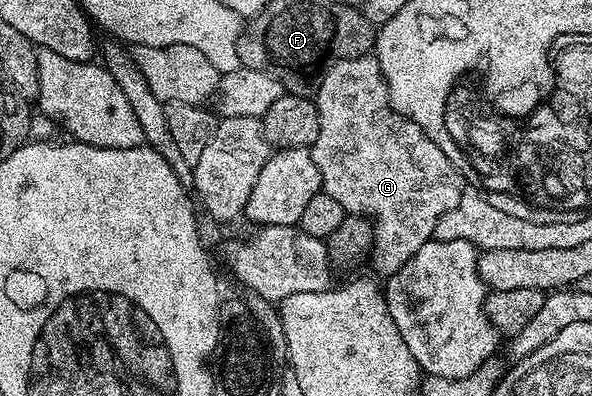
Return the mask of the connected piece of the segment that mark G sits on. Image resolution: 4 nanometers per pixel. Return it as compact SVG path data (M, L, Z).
M372 54L334 63L321 77L315 102L319 109L319 137L315 137L311 150L315 169L319 169L321 189L335 197L346 213L364 215L375 221L371 248L373 267L381 277L394 275L411 261L411 257L415 257L415 253L419 253L428 239L433 238L439 217L461 203L463 177L447 153L443 153L443 149L439 149L419 125L393 108L387 81L379 61Z

